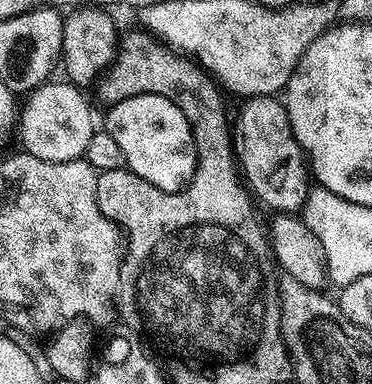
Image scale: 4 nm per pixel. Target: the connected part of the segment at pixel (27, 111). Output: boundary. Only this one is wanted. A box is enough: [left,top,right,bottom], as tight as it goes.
[17,82,97,162]

